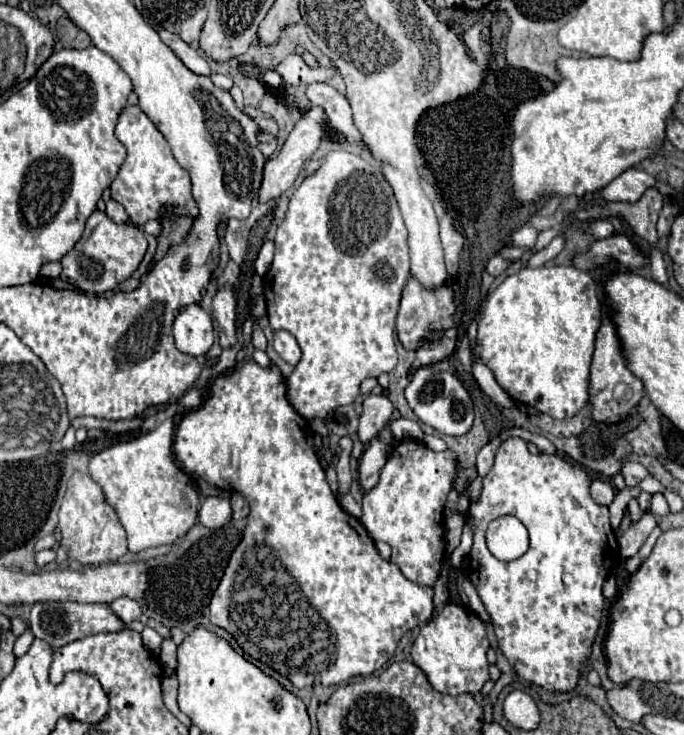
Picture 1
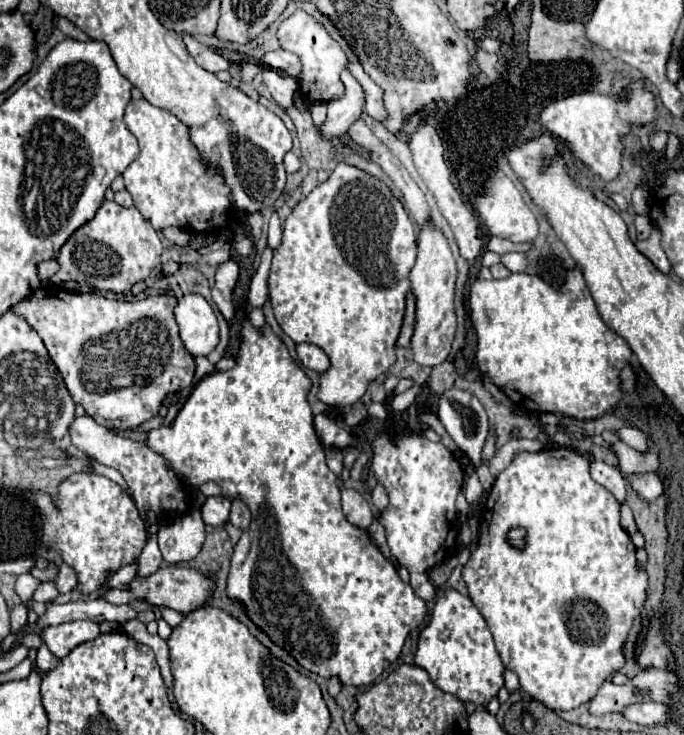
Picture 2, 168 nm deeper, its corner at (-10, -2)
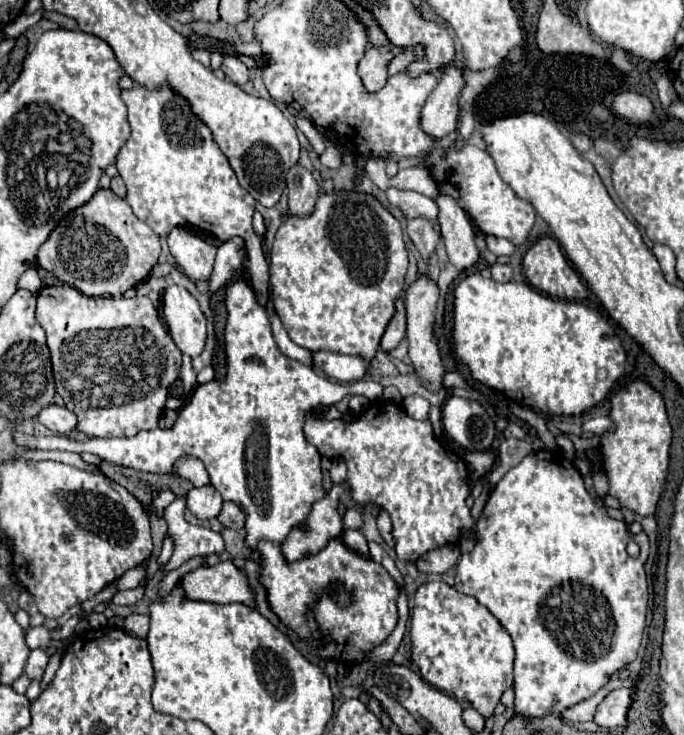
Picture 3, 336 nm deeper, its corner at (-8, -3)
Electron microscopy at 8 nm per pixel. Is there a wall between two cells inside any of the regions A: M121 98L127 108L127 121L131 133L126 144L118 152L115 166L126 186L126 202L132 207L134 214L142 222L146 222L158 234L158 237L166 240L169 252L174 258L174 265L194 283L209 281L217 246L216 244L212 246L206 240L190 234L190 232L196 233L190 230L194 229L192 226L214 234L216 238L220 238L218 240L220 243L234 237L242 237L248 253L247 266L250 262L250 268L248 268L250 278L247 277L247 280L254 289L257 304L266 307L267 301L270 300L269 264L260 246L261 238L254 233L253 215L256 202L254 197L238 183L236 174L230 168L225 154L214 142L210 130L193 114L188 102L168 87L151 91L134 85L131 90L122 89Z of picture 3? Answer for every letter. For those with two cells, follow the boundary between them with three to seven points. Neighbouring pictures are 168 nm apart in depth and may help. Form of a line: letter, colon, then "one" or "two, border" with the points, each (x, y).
A: two, border (190, 228), (176, 226), (167, 234), (166, 239)

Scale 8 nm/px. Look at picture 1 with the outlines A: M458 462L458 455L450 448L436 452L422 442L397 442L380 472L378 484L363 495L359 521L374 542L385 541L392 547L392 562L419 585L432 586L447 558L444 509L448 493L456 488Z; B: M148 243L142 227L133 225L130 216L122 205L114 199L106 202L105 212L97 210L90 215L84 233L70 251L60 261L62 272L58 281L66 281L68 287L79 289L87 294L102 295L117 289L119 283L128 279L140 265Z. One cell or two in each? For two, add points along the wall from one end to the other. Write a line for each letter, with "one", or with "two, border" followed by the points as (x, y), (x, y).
A: one
B: two, border (105, 211), (105, 214), (113, 222), (129, 222)

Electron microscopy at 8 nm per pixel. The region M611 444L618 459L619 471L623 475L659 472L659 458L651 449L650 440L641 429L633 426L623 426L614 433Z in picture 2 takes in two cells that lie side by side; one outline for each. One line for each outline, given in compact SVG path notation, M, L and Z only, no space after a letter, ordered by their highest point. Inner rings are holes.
M623 426L614 433L614 439L619 439L638 452L650 451L651 445L647 435L641 429L633 426Z
M612 439L611 444L611 450L618 459L619 471L623 475L654 470L659 472L659 458L654 449L646 451L646 453L638 452L619 439Z

